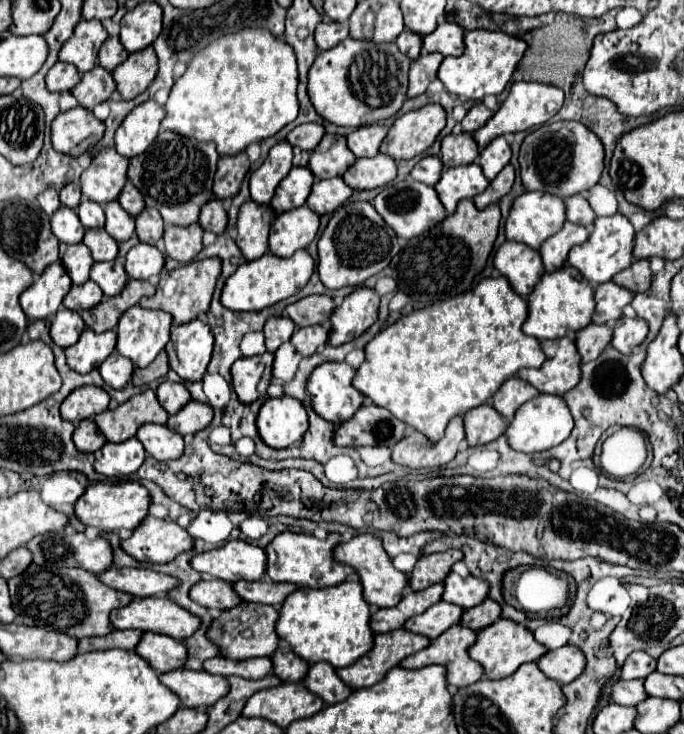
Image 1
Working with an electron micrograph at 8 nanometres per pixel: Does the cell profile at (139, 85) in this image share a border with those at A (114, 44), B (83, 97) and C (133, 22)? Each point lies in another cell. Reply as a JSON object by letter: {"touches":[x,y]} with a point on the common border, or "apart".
{"A":{"touches":[121,62]},"B":{"touches":[114,80]},"C":{"touches":[140,50]}}

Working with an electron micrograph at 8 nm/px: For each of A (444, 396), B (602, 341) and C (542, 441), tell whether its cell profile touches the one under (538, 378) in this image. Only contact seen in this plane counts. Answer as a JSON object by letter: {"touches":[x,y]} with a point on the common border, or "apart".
{"A":{"touches":[540,365]},"B":{"touches":[577,350]},"C":{"touches":[551,393]}}

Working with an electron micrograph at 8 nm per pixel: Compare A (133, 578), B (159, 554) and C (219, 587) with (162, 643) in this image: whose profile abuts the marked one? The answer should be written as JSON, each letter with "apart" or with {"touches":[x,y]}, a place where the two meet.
{"A":"apart","B":"apart","C":"apart"}

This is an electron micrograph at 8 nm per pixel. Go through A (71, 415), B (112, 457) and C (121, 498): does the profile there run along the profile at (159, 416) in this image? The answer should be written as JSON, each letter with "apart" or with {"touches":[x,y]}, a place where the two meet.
{"A":{"touches":[99,412]},"B":{"touches":[122,440]},"C":"apart"}

